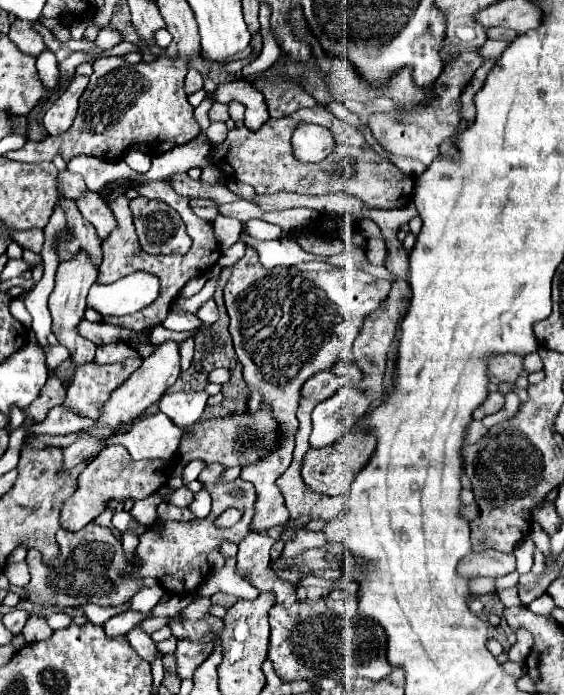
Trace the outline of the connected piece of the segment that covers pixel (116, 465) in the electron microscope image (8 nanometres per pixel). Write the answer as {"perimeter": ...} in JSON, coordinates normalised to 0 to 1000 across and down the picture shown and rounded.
{"perimeter":[[[213,639],[181,645],[170,662],[163,662],[160,671],[142,682],[135,711],[121,722],[113,722],[110,737],[106,737],[110,760],[117,763],[149,760],[184,734],[181,725],[191,717],[209,719],[209,722],[216,722],[220,717],[234,717],[234,719],[262,717],[266,711],[273,711],[280,702],[294,696],[301,679],[305,679],[305,671],[298,671],[298,665],[291,662],[245,662],[245,665],[234,662],[227,656],[227,647]]]}

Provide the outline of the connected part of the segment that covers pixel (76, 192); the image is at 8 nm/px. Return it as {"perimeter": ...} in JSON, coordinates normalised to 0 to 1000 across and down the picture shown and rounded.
{"perimeter":[[[103,247],[103,268],[110,268],[117,285],[131,285],[131,288],[135,288],[135,282],[145,282],[149,276],[163,276],[152,268],[149,256],[138,250],[128,250],[128,247]]]}

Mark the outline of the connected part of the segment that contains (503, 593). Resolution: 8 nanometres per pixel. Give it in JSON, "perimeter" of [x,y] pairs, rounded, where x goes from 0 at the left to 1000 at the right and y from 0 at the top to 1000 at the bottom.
{"perimeter":[[[897,846],[897,849],[883,849],[883,860],[887,866],[904,875],[904,872],[926,872],[918,863],[918,849],[915,846]]]}

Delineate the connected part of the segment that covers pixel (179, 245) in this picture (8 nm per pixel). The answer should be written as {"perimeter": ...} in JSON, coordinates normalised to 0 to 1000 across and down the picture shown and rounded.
{"perimeter":[[[245,282],[230,288],[238,308],[241,337],[248,354],[262,365],[330,365],[340,354],[340,342],[330,334],[330,322],[319,308],[287,288],[262,288]]]}

